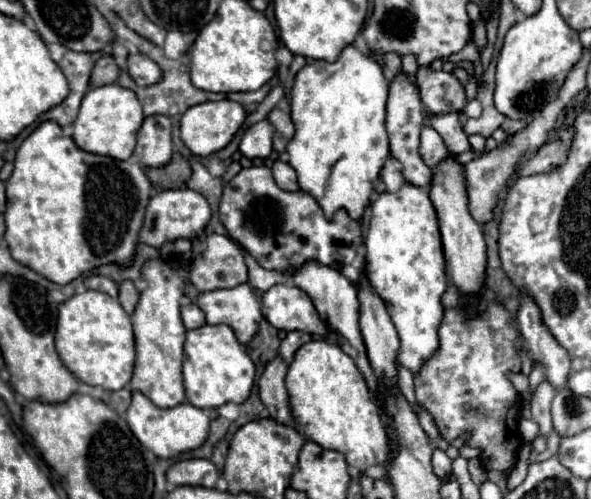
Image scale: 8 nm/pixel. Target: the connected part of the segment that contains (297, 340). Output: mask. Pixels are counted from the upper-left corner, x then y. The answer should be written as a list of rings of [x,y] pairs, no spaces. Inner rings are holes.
[[[289,332],[287,338],[281,342],[281,348],[279,348],[279,356],[283,358],[283,362],[285,362],[285,364],[291,364],[295,352],[297,352],[305,342],[309,342],[309,340],[311,340],[309,334],[303,334],[303,332]]]

